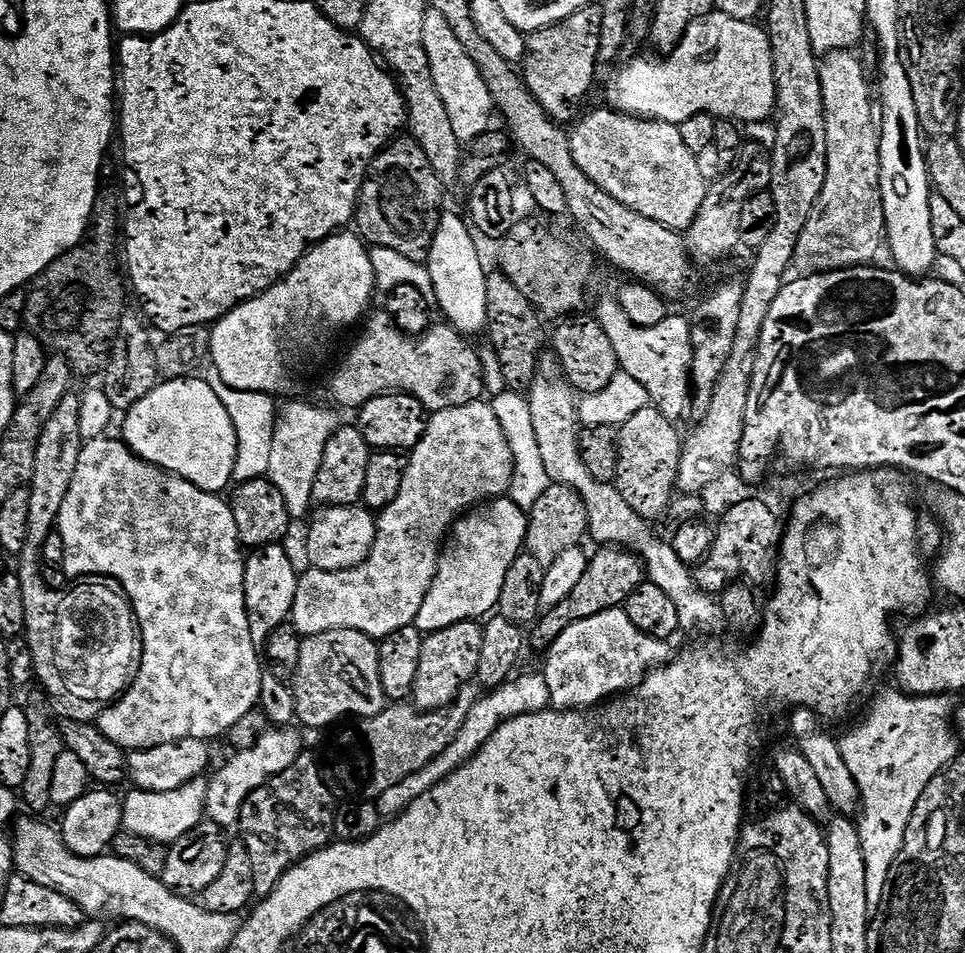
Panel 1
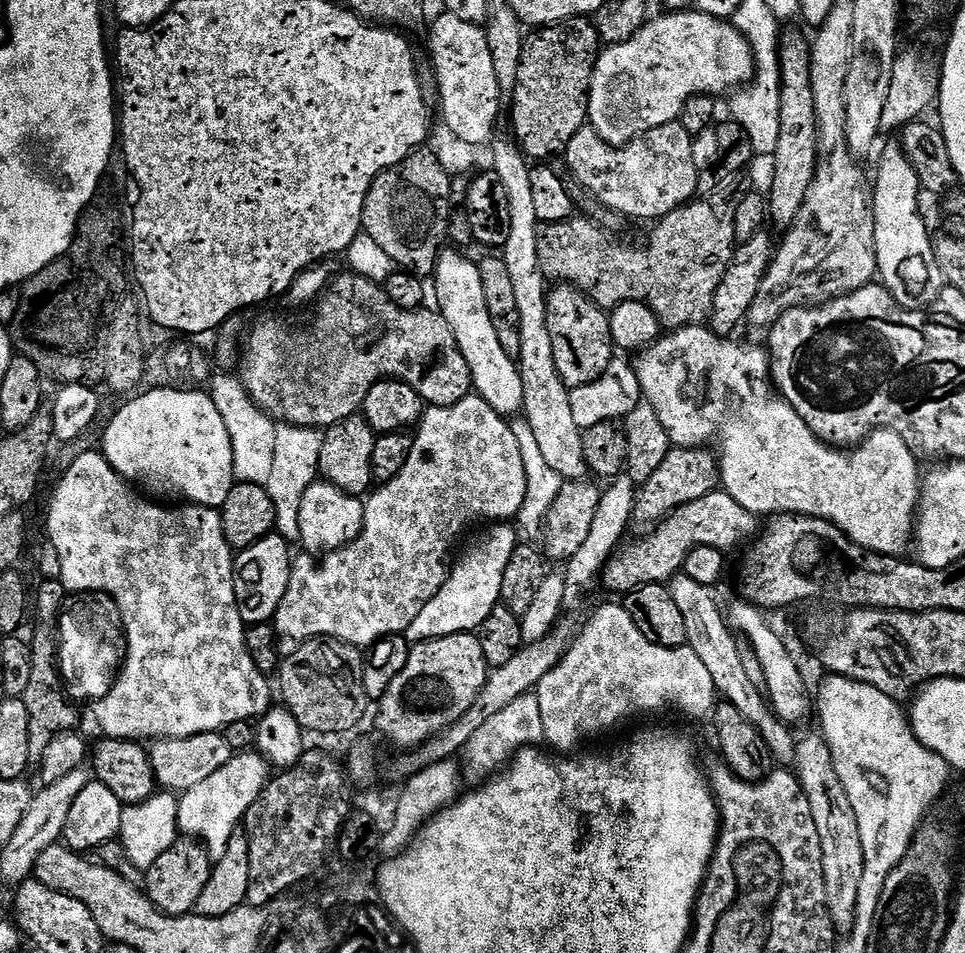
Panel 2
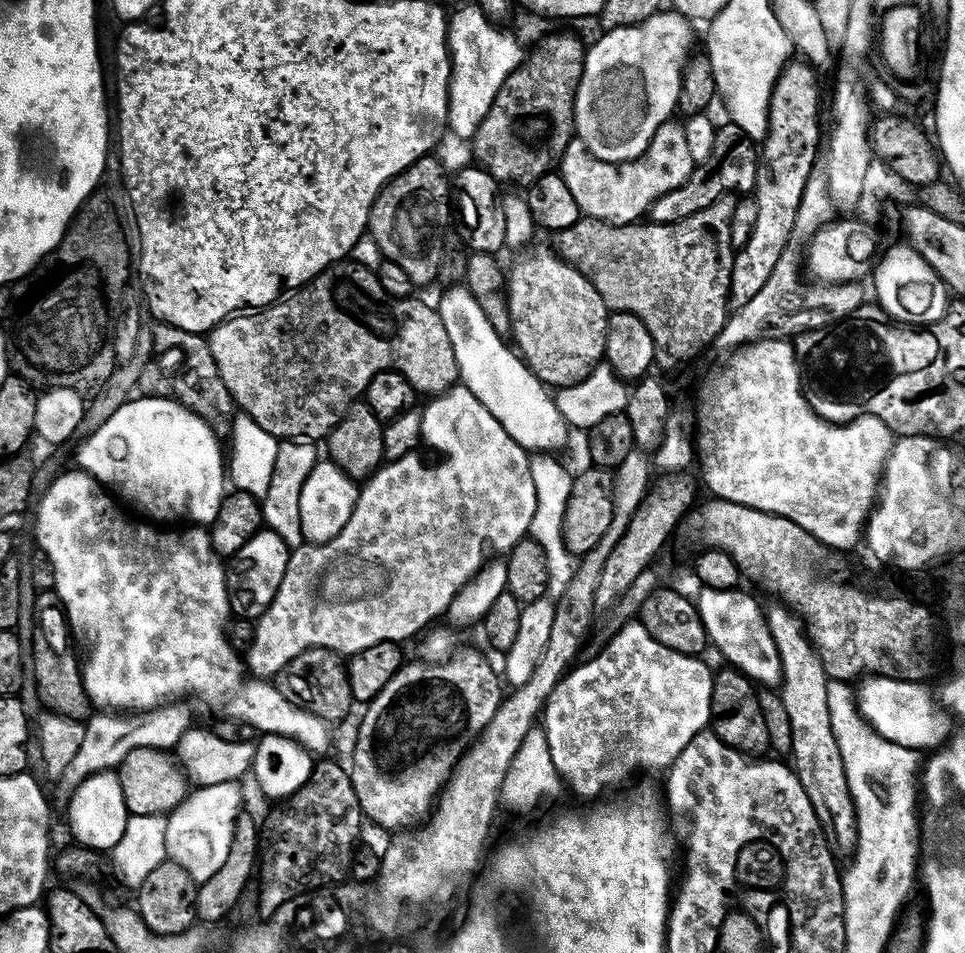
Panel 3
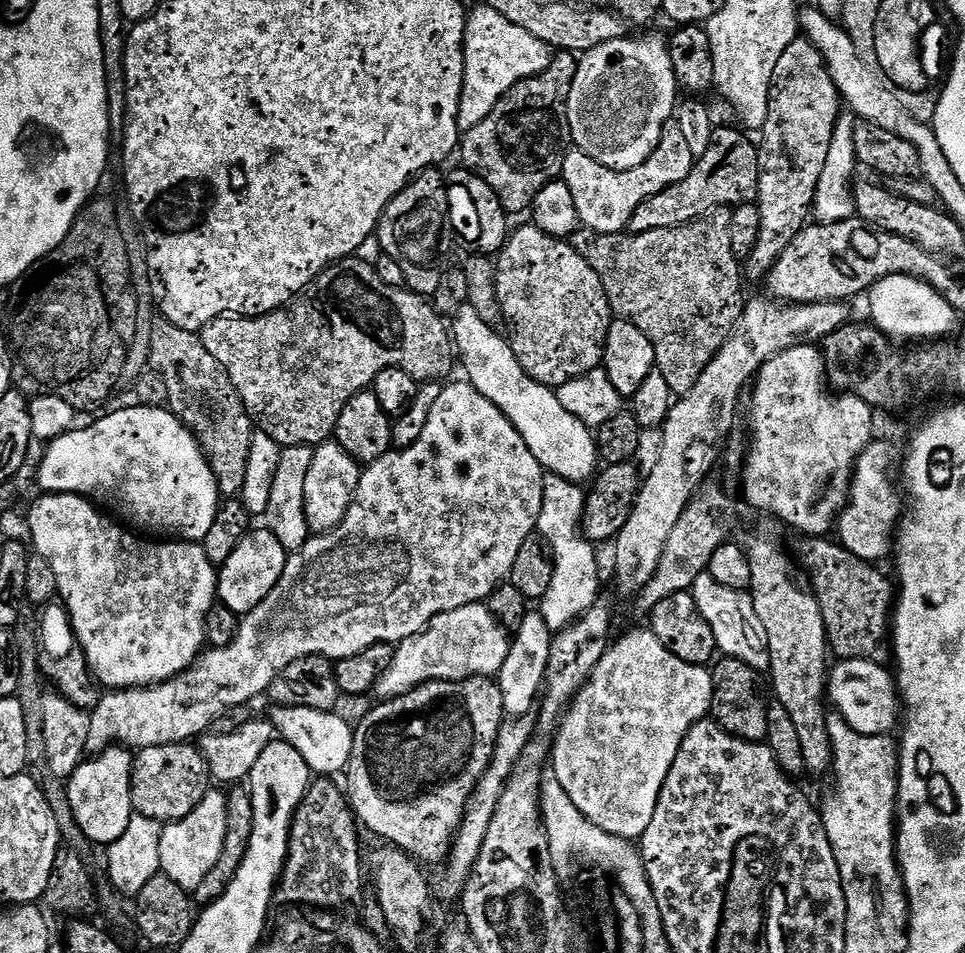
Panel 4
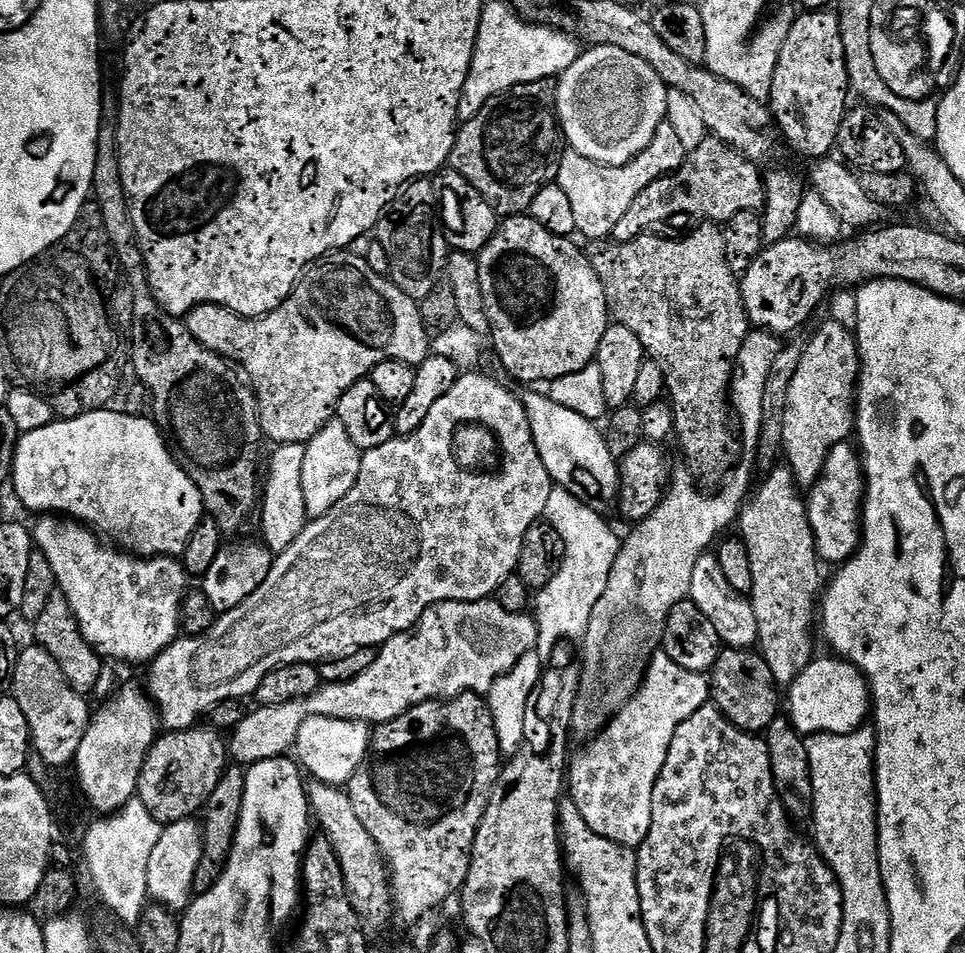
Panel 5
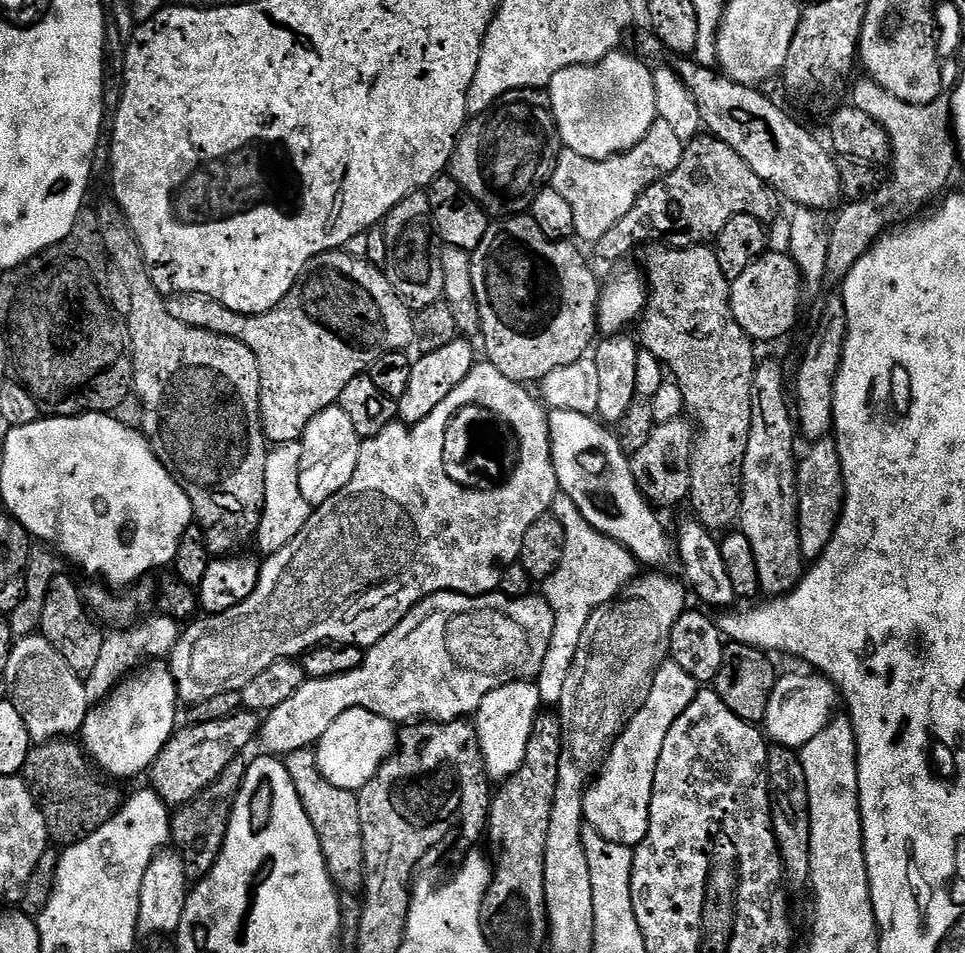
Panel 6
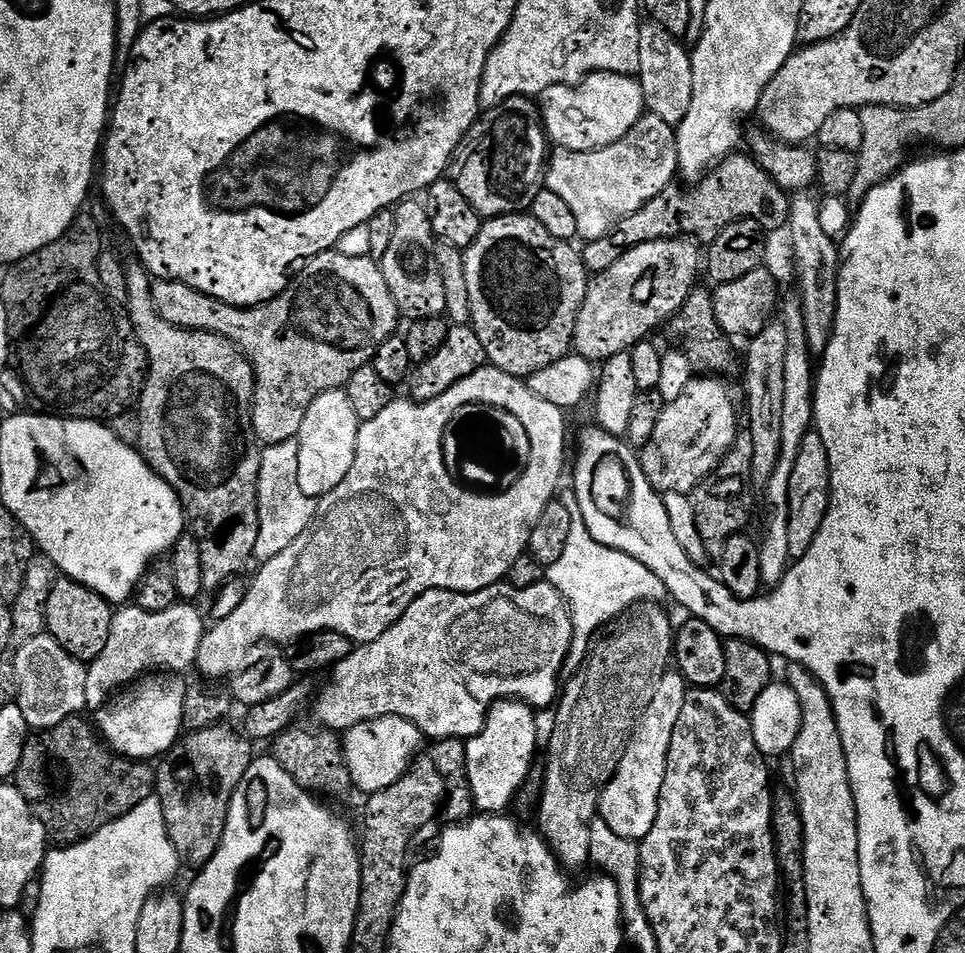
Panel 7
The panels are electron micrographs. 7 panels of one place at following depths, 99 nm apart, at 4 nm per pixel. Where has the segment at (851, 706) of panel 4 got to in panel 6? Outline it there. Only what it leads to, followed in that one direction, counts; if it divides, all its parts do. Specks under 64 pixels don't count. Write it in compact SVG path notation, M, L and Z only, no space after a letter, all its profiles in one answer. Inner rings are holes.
M808 674L812 676L784 676L781 675L771 691L770 702L767 703L766 714L762 721L767 737L779 747L799 750L804 747L806 742L820 734L825 726L835 715L835 706L839 703L839 691L828 677L819 674Z

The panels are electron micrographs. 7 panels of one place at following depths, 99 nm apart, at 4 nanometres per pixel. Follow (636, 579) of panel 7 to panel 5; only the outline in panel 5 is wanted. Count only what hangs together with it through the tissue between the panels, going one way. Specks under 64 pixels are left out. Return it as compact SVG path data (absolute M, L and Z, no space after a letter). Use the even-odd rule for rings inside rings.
M554 486L550 490L550 498L546 498L543 519L558 530L564 543L564 561L560 572L550 578L547 586L539 589L534 600L534 619L540 635L536 639L536 648L541 657L548 658L563 640L583 637L594 602L598 602L606 590L608 575L614 566L614 558L618 558L622 540L612 533L604 518L601 513L574 498L574 494L565 488Z

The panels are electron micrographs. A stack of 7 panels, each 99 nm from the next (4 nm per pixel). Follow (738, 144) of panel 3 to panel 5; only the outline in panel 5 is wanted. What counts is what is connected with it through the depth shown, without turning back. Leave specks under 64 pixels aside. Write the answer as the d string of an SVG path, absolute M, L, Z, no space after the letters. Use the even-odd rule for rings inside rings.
M709 138L698 150L687 153L684 165L677 172L650 182L630 210L614 226L611 239L625 244L639 236L668 234L671 228L680 228L693 222L726 222L734 214L756 212L764 207L764 176L753 161L747 160L726 142Z

